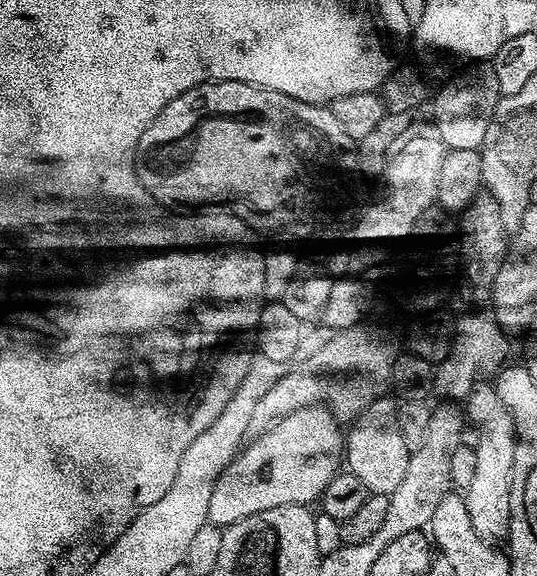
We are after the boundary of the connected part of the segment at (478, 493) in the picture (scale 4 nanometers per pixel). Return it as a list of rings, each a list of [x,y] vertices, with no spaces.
[[[478,382],[464,400],[463,410],[470,428],[477,430],[477,443],[472,444],[475,453],[475,474],[471,485],[464,488],[463,498],[470,513],[475,533],[486,541],[504,540],[509,530],[511,513],[511,473],[515,465],[517,434],[511,413],[503,401],[499,401],[497,388],[492,382]]]

